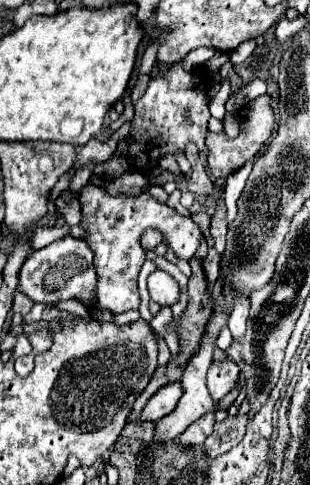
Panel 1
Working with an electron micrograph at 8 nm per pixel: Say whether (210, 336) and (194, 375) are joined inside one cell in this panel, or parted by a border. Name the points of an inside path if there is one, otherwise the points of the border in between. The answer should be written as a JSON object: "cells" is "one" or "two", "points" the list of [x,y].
{"cells":"one","points":[[198,375]]}

